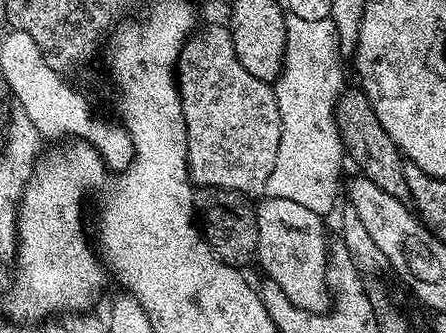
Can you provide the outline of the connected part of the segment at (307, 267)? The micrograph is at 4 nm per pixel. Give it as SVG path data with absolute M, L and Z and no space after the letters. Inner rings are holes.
M266 196L265 201L256 202L257 244L256 260L268 280L274 281L291 299L291 303L309 313L323 313L330 308L331 294L327 288L327 270L331 248L325 242L325 225L322 214L307 211L300 203L291 199L275 199Z

